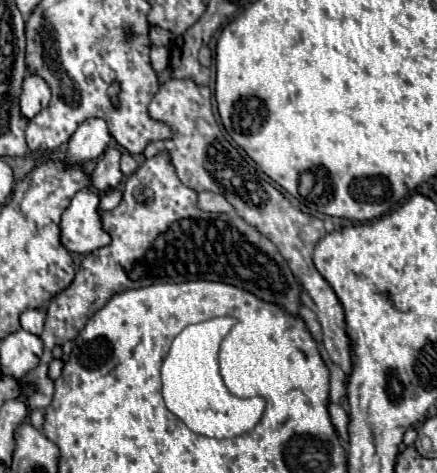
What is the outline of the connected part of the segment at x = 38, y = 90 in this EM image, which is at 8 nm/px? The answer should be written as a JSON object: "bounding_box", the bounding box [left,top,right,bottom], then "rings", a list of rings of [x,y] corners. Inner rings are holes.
{"bounding_box":[20,73,50,119],"rings":[[[28,73],[24,79],[24,87],[22,87],[22,97],[20,97],[20,107],[22,113],[32,119],[34,115],[38,115],[42,109],[46,109],[46,105],[50,103],[50,87],[46,85],[46,81],[42,81],[42,77],[38,77],[36,73]]]}

